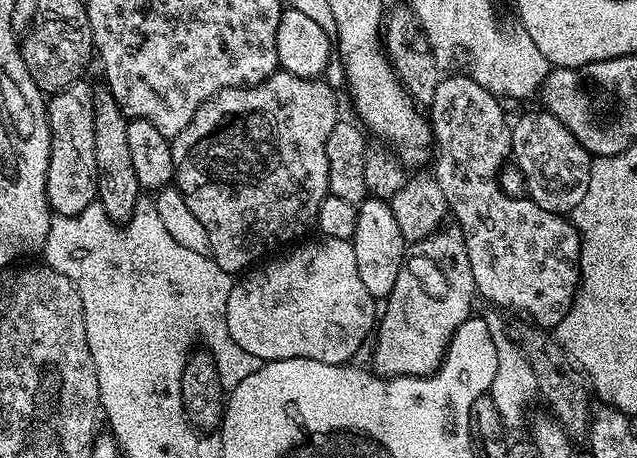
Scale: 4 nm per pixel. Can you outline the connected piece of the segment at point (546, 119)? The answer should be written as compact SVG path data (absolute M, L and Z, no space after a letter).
M537 109L511 124L510 155L526 177L527 198L533 199L542 209L567 216L578 205L578 201L582 201L590 185L594 156L551 111Z

